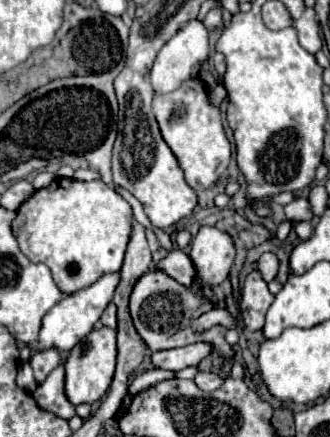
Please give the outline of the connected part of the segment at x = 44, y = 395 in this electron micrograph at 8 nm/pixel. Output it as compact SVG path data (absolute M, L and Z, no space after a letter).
M68 353L62 355L60 367L54 369L54 373L50 373L50 377L42 385L38 385L38 389L32 393L32 397L40 409L54 413L56 417L68 421L68 419L76 417L76 411L74 411L74 405L64 395L64 359L66 359L66 355Z

